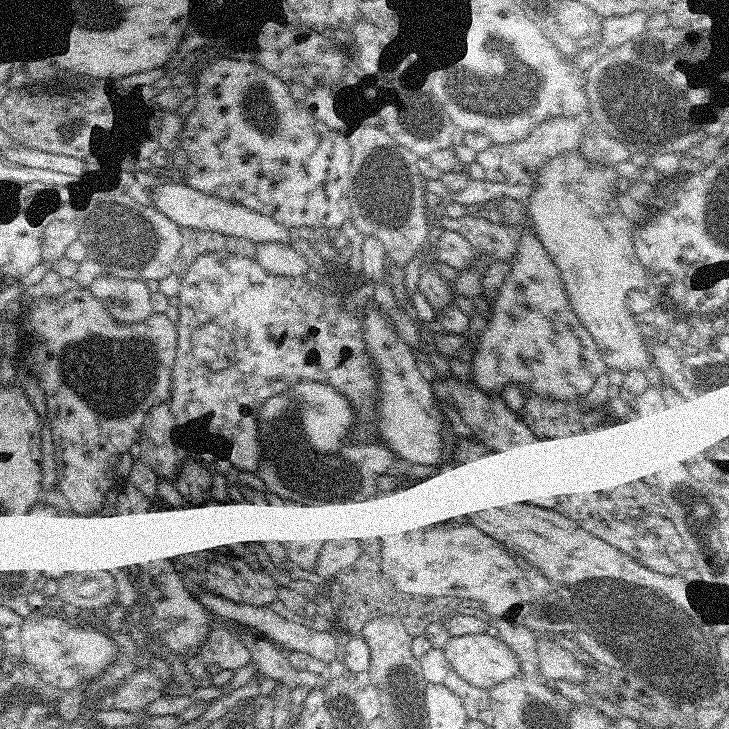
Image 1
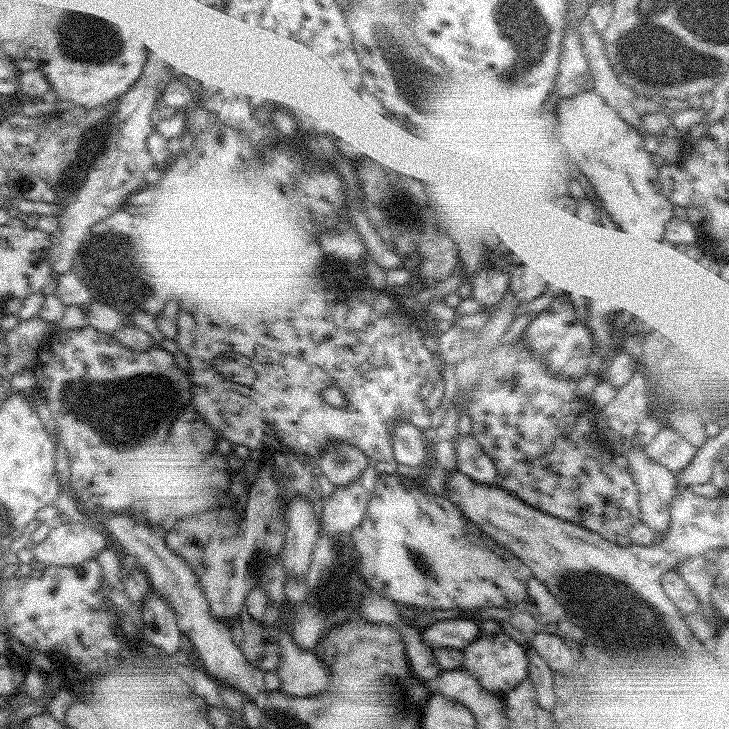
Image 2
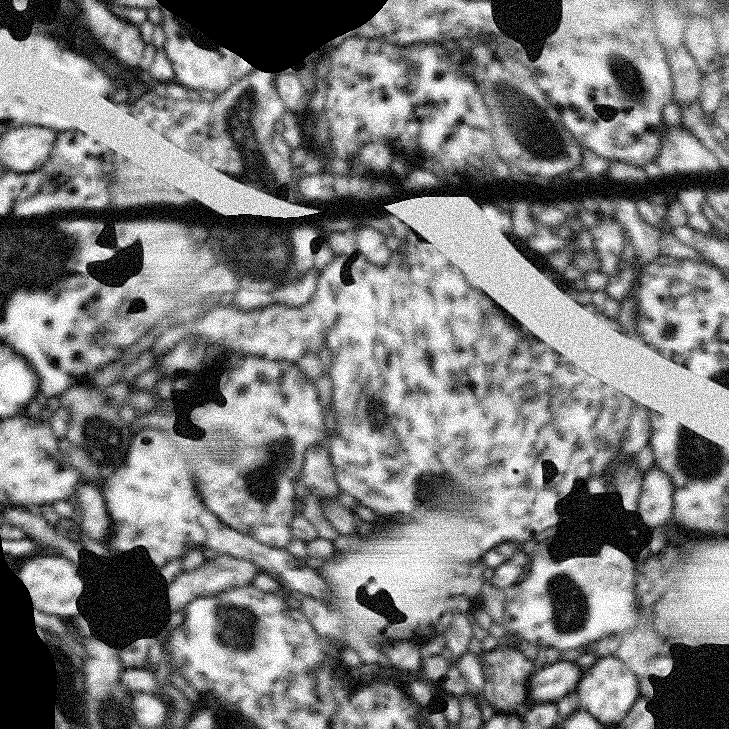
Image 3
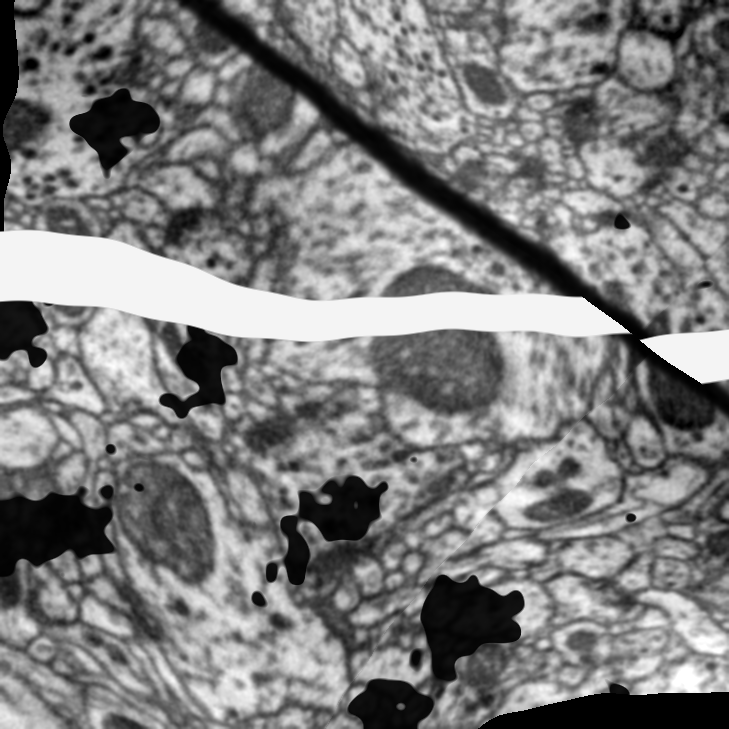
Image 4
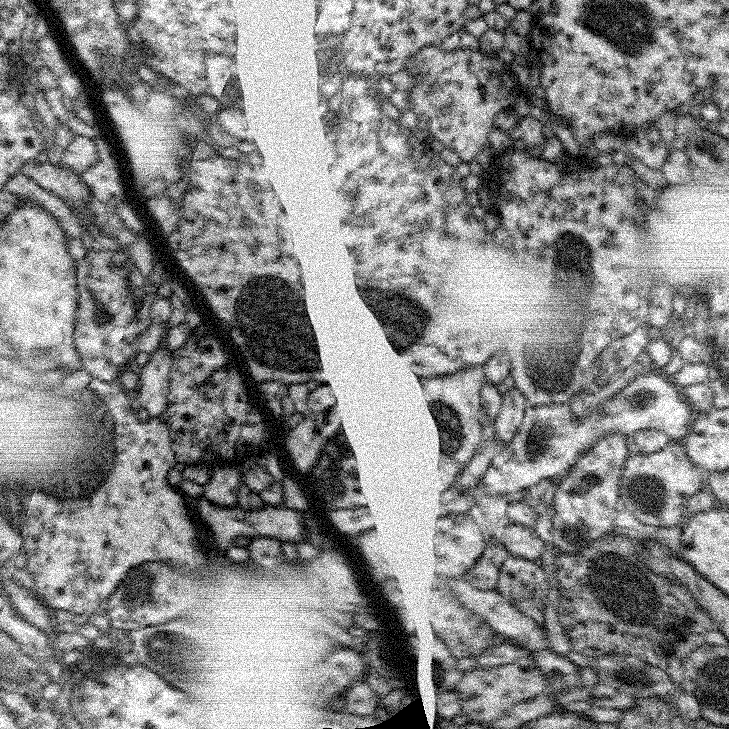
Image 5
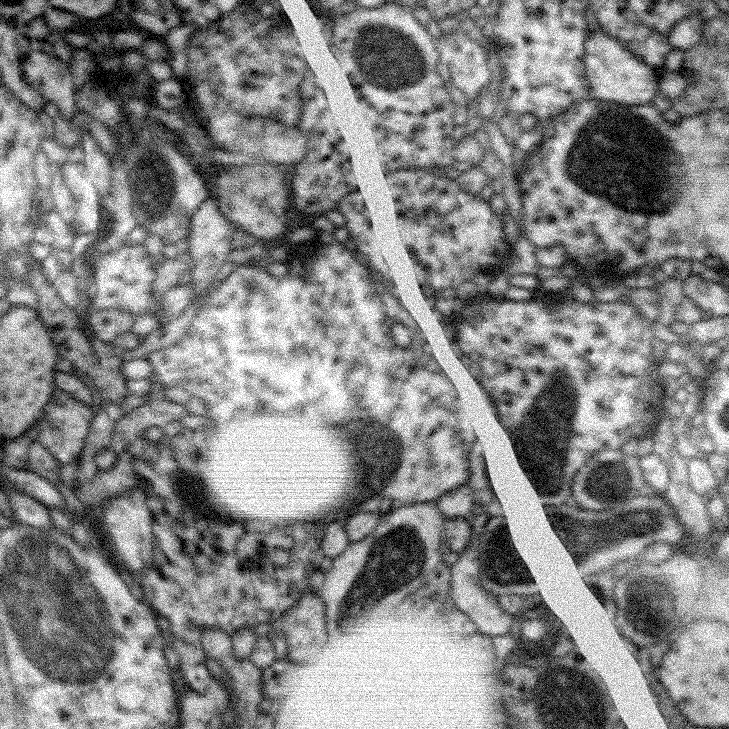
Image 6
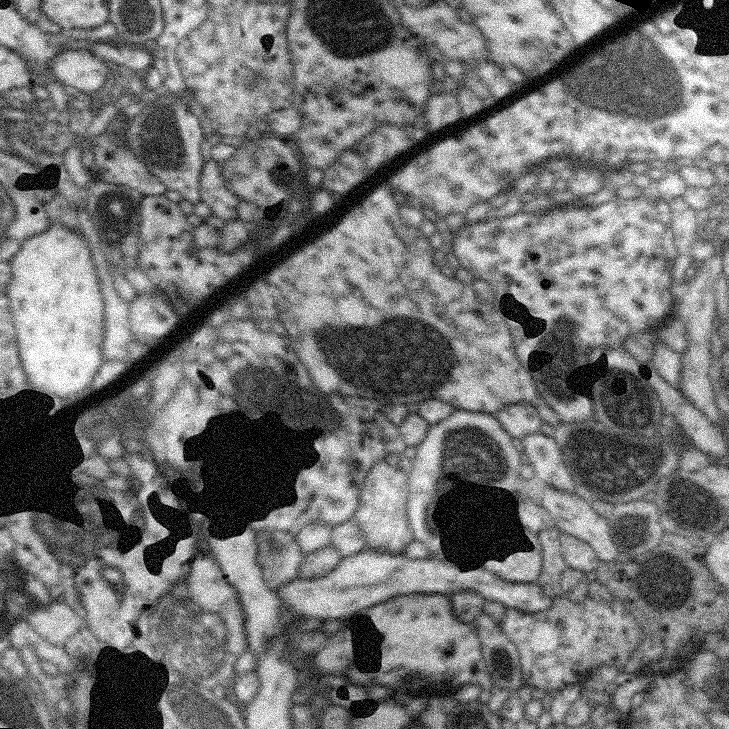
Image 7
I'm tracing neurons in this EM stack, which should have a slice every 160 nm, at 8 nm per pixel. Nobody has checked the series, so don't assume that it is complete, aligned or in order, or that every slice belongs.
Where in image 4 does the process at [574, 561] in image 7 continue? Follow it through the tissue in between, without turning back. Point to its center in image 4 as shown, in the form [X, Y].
[670, 548]

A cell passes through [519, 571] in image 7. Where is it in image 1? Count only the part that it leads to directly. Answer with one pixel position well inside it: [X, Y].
[480, 659]

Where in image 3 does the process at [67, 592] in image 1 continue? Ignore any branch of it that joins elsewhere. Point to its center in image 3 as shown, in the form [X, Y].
[225, 572]

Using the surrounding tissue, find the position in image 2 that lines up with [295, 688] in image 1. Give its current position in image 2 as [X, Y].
[229, 728]

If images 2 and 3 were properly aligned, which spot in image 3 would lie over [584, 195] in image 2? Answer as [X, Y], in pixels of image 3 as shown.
[686, 210]

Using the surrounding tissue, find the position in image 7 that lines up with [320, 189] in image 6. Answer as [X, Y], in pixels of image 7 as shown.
[321, 167]

